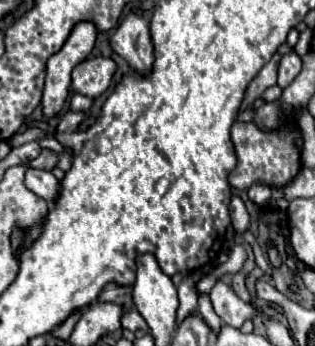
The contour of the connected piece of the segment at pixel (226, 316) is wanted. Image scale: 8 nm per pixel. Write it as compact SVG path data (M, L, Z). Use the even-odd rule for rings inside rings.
M217 281L217 283L215 283L215 287L211 289L209 297L211 297L211 303L213 303L215 313L217 313L227 325L231 325L231 327L241 327L243 321L251 319L255 313L263 313L265 317L277 315L277 309L275 309L275 307L267 307L267 309L261 311L257 305L251 305L251 303L241 301L241 299L235 295L235 291L233 291L229 285L225 285L223 281Z

